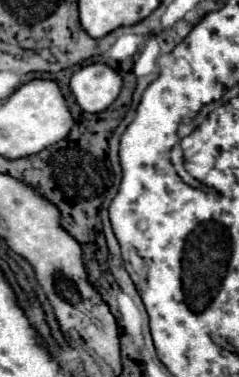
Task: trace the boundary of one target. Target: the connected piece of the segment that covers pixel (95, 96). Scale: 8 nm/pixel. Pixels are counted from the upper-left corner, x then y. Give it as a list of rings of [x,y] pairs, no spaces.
[[[88,64],[70,78],[70,90],[76,104],[92,114],[106,110],[118,98],[120,88],[120,74],[106,64]]]

